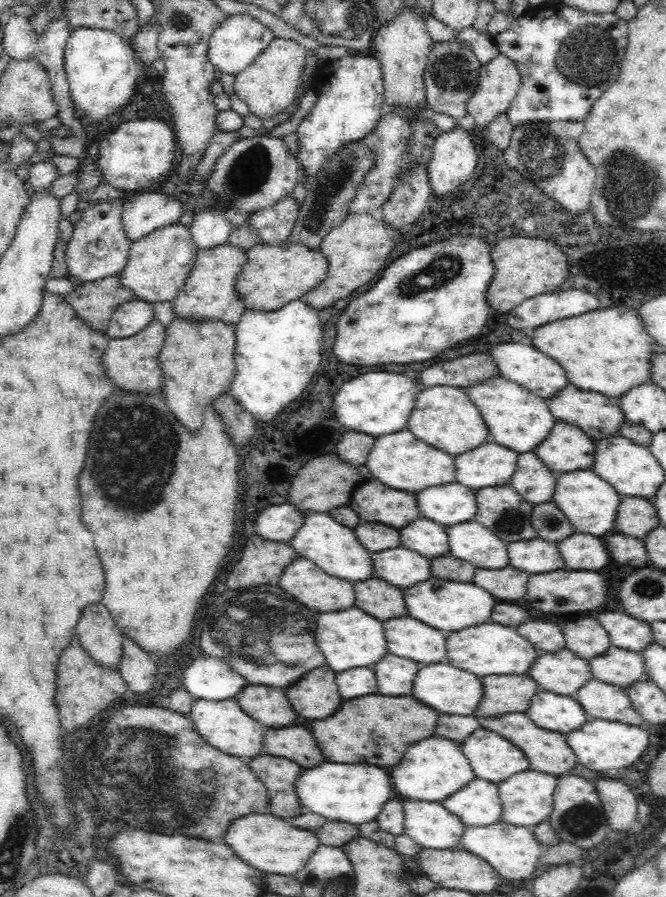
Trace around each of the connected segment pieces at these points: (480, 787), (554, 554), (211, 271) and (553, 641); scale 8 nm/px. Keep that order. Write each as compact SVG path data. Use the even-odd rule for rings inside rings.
M475 778L441 804L466 827L485 827L502 821L498 786L483 779Z
M543 538L514 541L508 546L510 566L538 574L538 572L556 572L562 570L562 556L556 544L550 544Z
M224 244L196 252L194 267L178 292L178 297L172 301L174 316L188 318L190 321L225 321L226 324L238 324L246 309L244 302L237 296L235 283L245 264L245 251Z
M532 618L518 623L515 627L540 653L555 653L566 649L566 639L562 629L554 623L540 622Z

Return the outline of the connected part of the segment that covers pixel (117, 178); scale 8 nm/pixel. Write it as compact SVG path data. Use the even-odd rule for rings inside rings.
M158 117L128 120L118 125L99 146L98 164L108 184L123 191L148 188L155 182L165 181L174 172L176 137L172 124Z

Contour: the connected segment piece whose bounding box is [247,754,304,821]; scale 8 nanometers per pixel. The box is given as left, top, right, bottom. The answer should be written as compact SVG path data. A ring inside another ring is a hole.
M265 754L247 762L251 772L266 786L271 815L291 821L304 814L295 794L295 782L304 768L293 761Z

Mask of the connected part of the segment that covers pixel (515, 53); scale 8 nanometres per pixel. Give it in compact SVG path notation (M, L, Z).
M562 6L554 11L545 7L528 8L504 32L493 37L498 52L509 57L520 73L520 88L505 115L512 127L534 121L582 121L594 101L614 84L628 44L627 22L614 13L587 13L576 7Z

